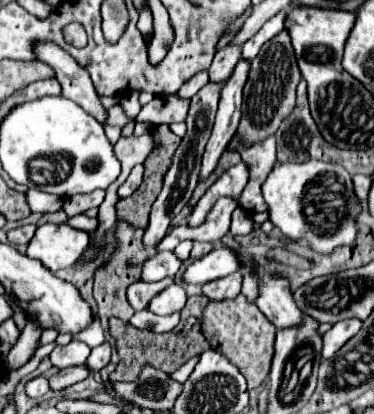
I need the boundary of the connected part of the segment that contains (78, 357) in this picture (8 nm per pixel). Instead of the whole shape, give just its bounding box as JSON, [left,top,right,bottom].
[51,339,89,369]

